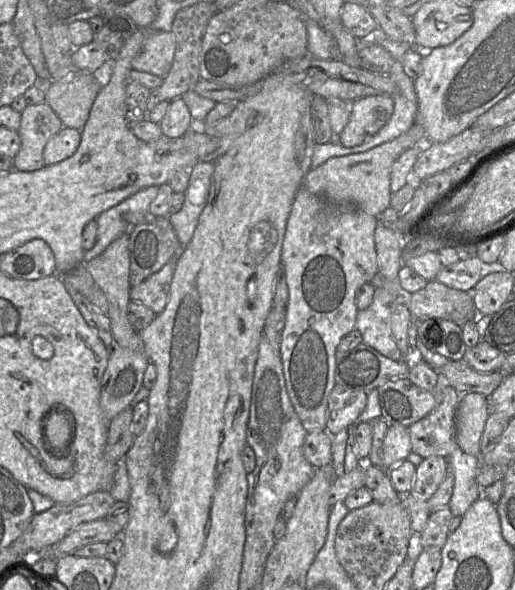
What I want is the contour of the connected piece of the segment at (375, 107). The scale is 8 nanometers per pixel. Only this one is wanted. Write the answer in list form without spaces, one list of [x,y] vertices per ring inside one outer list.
[[[372,95],[350,103],[350,118],[336,138],[344,147],[355,147],[369,140],[390,119],[394,108],[393,97]]]

